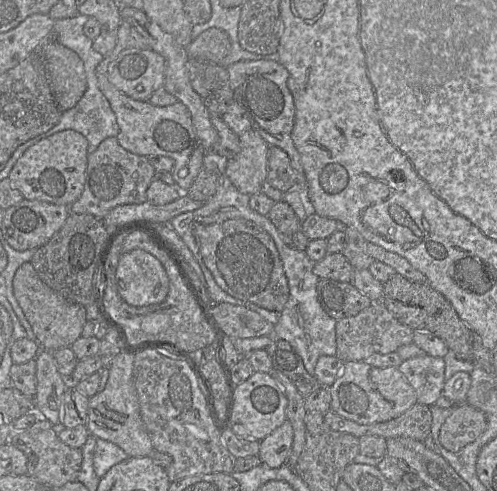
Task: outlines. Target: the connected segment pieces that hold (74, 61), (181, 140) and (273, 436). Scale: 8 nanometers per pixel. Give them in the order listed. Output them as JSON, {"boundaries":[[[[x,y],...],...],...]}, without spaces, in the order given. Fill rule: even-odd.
{"boundaries":[[[[53,41],[42,45],[45,76],[61,112],[74,107],[86,90],[86,74],[80,57]]],[[[121,21],[116,32],[114,49],[103,56],[95,70],[98,87],[108,100],[116,117],[119,129],[116,139],[121,147],[133,154],[147,158],[166,156],[173,159],[172,178],[184,192],[187,192],[203,168],[203,157],[206,152],[195,133],[187,107],[180,101],[161,107],[154,106],[149,101],[134,100],[120,92],[108,80],[107,73],[110,63],[117,58],[122,50],[127,48],[130,28],[131,25],[128,21]]],[[[285,420],[264,439],[260,440],[259,458],[263,465],[278,468],[287,463],[293,443],[293,428],[289,420]]]]}

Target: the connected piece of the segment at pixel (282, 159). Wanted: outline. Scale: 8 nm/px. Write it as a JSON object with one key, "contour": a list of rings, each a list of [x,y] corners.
{"contour":[[[277,146],[268,149],[266,184],[283,193],[299,186],[299,174],[292,168],[287,153]]]}

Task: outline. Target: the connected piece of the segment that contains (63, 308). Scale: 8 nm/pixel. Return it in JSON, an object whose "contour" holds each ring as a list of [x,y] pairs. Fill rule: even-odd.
{"contour":[[[30,262],[23,263],[16,270],[13,293],[42,349],[54,352],[60,348],[70,347],[82,336],[82,329],[87,321],[85,307],[66,300],[49,288]]]}

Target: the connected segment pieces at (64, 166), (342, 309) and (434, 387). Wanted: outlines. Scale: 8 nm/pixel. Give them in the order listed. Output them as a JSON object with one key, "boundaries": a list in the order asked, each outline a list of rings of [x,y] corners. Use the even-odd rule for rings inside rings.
{"boundaries":[[[[63,130],[30,146],[17,160],[8,179],[28,200],[70,206],[83,192],[87,168],[87,139],[75,130]]],[[[319,278],[318,300],[325,312],[335,320],[358,314],[373,301],[351,282]]],[[[421,355],[402,362],[398,368],[414,388],[417,400],[427,406],[435,405],[445,384],[445,361],[442,357]]]]}

